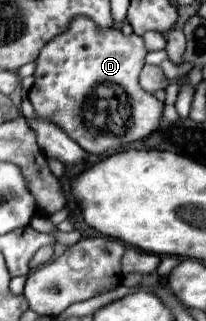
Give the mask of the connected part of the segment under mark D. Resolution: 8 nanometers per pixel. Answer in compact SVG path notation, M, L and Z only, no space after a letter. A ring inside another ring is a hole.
M74 18L70 30L52 38L36 58L34 86L28 92L28 98L40 118L52 120L66 134L82 146L86 152L104 156L110 152L124 150L130 142L146 138L158 128L158 120L162 116L162 102L152 94L144 92L138 84L138 74L144 66L144 40L138 34L124 36L118 28L98 30L98 26L90 18Z

